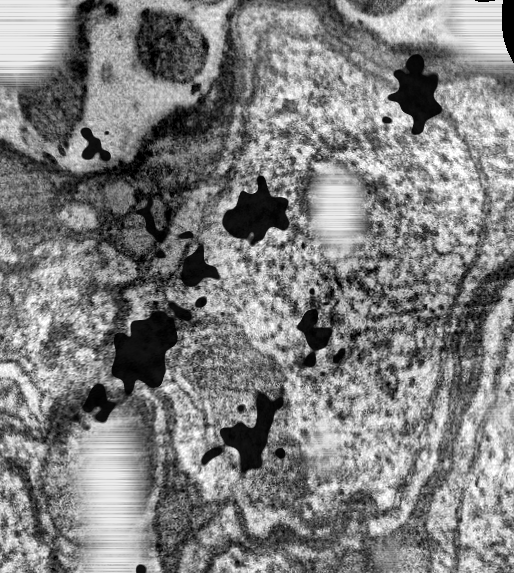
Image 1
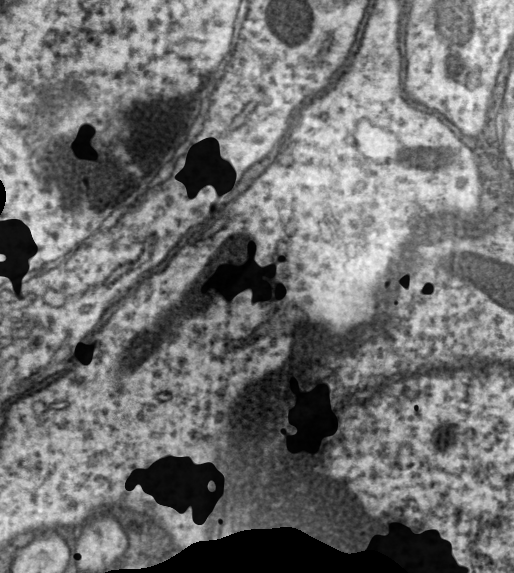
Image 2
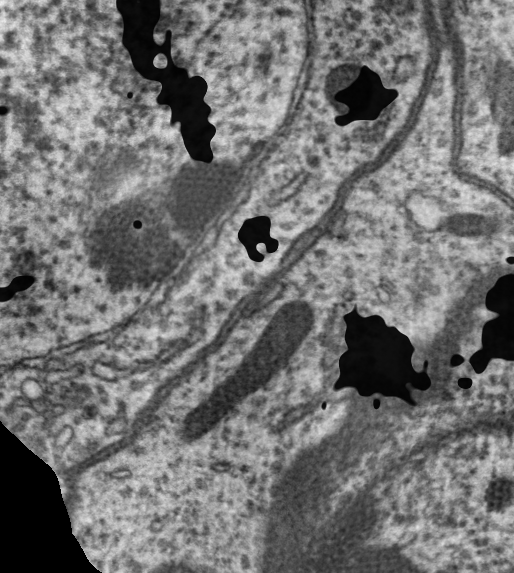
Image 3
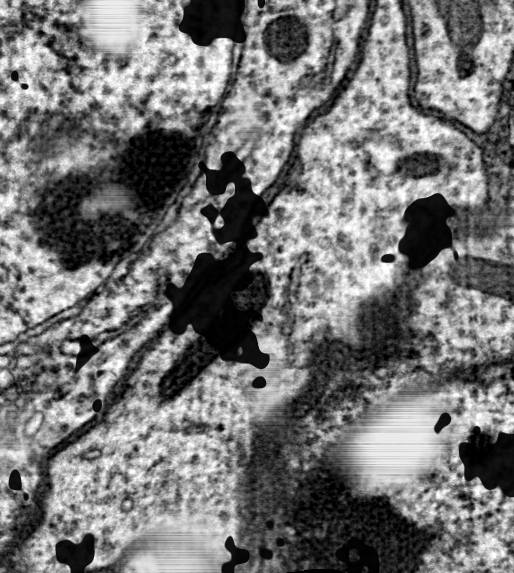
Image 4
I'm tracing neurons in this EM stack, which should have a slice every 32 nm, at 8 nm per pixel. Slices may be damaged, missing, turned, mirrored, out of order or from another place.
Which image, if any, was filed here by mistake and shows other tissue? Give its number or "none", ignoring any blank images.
1

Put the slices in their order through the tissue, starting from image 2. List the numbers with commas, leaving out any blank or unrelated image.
2, 3, 4

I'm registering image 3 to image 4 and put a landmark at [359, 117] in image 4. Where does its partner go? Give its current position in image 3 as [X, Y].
[403, 178]

